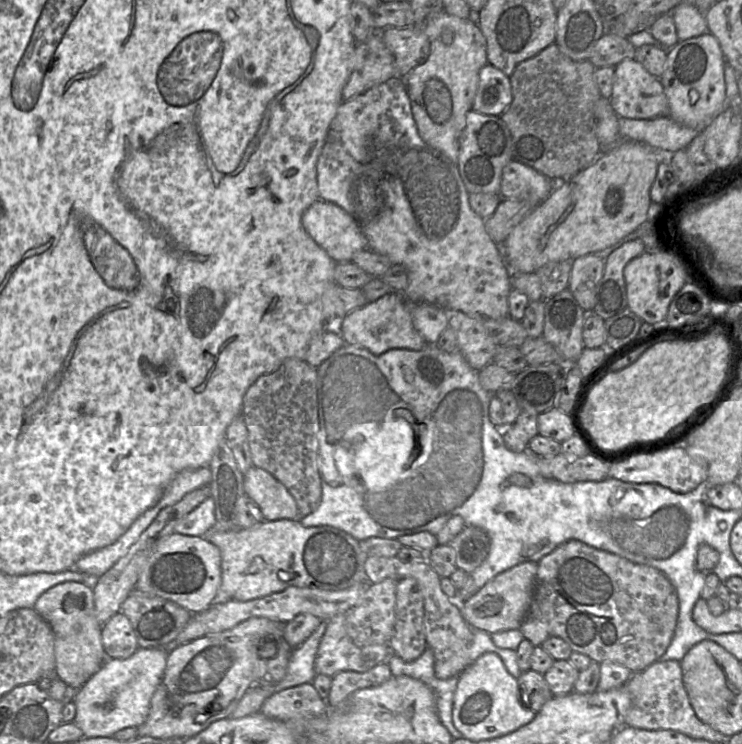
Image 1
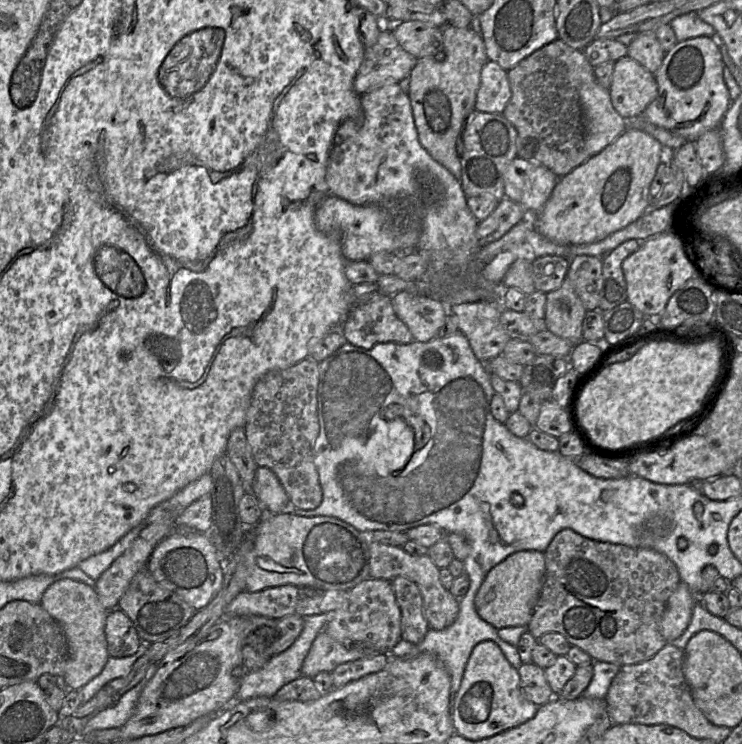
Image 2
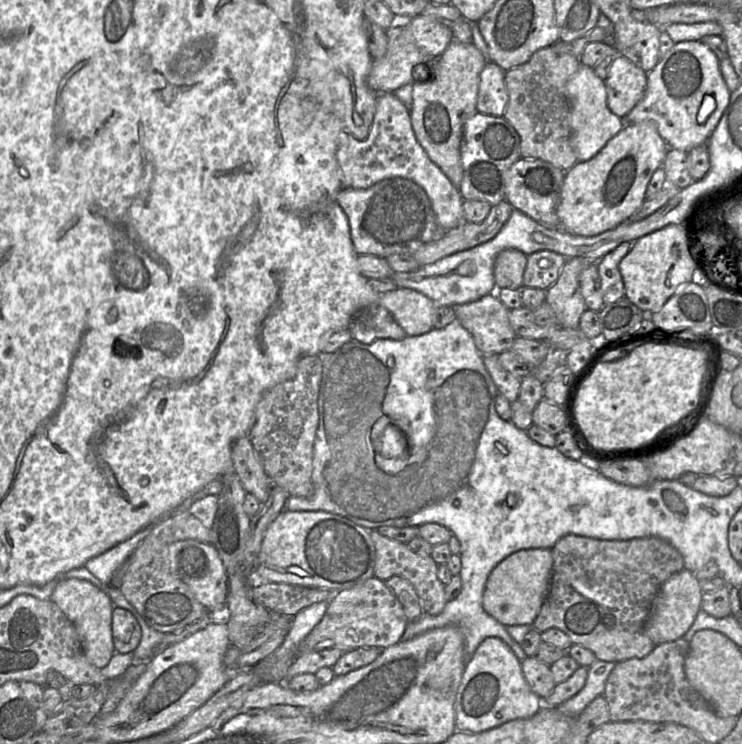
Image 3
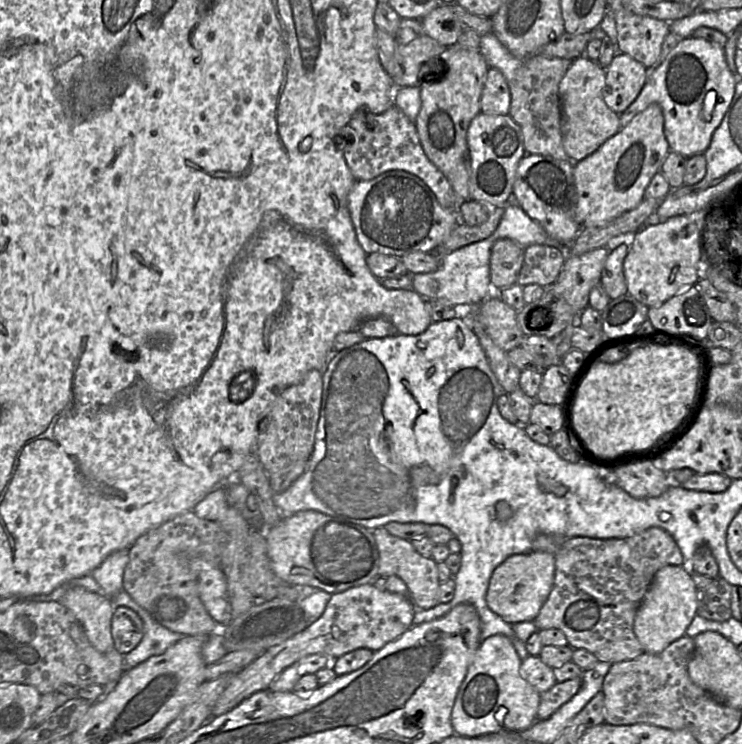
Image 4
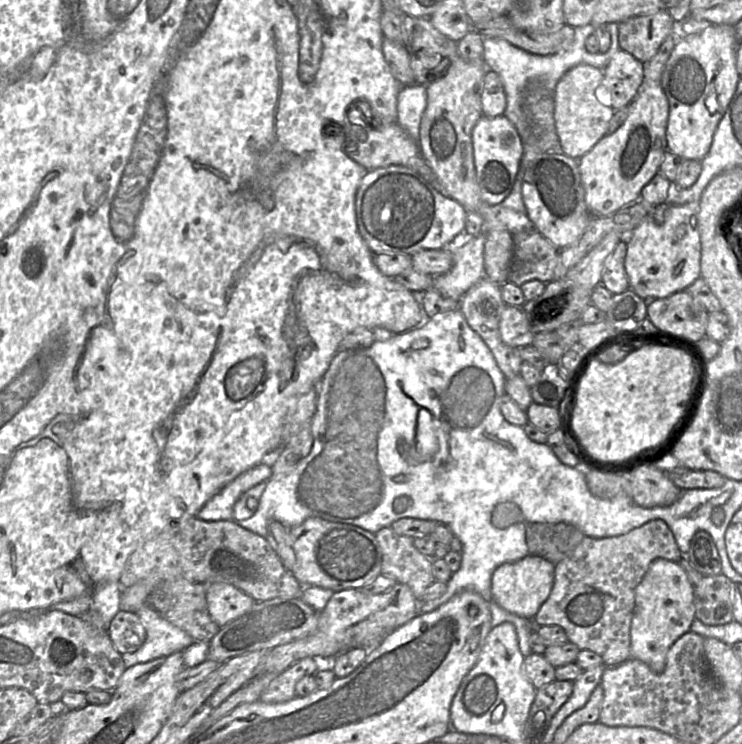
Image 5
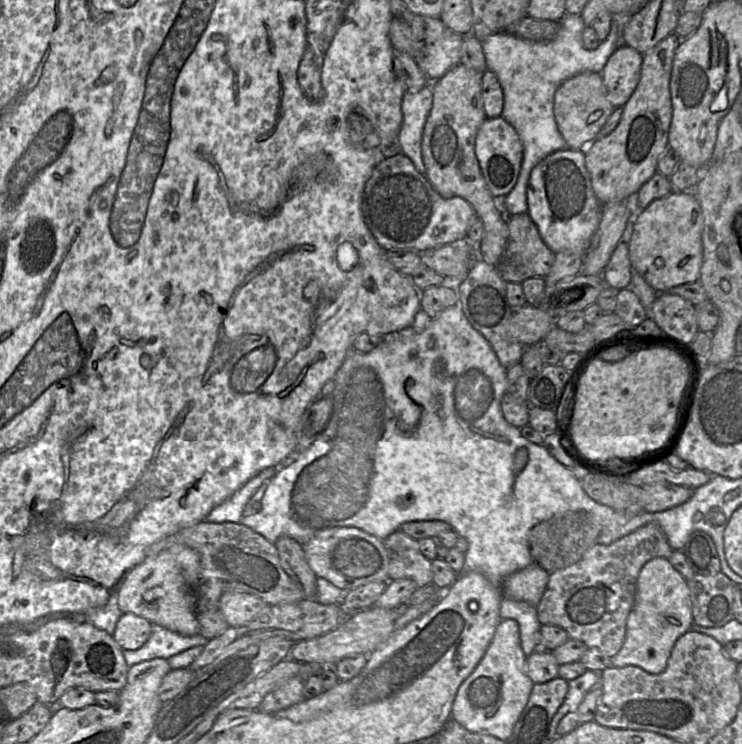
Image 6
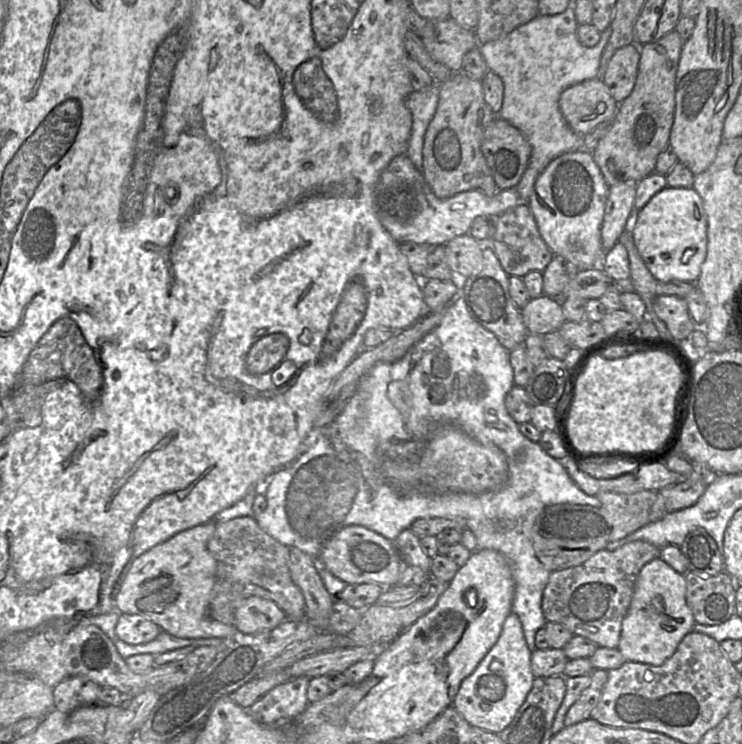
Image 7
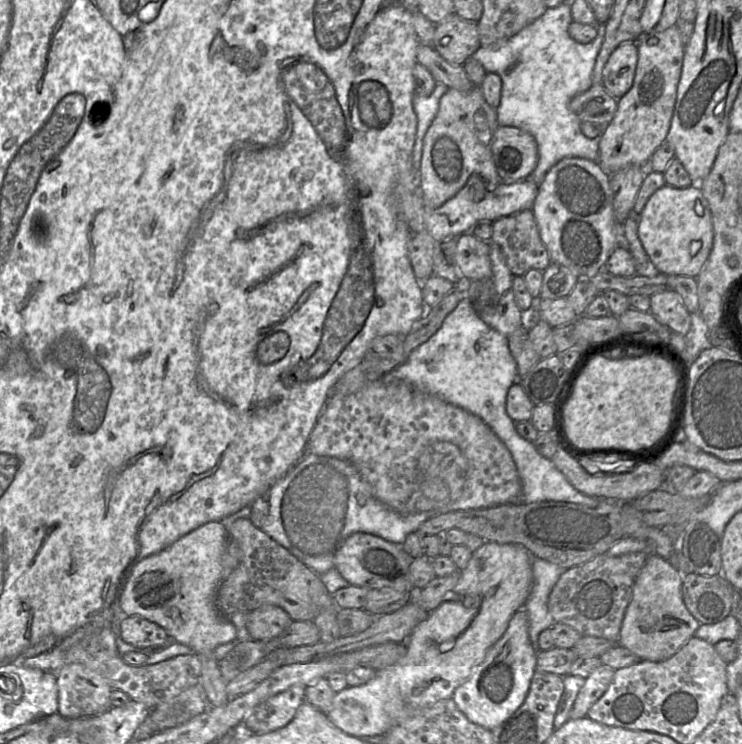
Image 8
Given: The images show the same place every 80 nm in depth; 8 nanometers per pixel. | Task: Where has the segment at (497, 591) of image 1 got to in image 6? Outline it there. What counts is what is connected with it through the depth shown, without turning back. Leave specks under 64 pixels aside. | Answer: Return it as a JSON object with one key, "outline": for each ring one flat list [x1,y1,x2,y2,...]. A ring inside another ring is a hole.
{"outline":[[533,562,504,578,501,585,503,598,538,606,546,590,550,573]]}

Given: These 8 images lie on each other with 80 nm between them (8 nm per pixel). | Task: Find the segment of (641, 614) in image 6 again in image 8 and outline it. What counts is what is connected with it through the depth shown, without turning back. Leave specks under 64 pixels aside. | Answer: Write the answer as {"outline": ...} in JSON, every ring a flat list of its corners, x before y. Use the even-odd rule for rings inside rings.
{"outline":[[656,553,648,555,634,580,631,599,626,607,619,631,618,645,630,650,640,660,660,662,673,656,694,636,701,623,690,614,683,602,682,576,668,560,661,558]]}

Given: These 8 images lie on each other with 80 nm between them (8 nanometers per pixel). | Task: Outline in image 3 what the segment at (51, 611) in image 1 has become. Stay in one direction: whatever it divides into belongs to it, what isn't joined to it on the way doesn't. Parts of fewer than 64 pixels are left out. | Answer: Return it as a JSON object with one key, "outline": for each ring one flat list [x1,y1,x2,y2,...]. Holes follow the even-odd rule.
{"outline":[[67,580,56,585,50,601,75,626,88,661,99,669,105,668,115,652,111,629,114,605,107,593,86,581]]}

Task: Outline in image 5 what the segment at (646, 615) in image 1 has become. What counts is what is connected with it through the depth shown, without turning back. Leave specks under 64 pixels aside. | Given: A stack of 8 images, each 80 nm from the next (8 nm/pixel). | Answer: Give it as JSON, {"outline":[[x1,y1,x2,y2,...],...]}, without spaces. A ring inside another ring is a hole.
{"outline":[[656,519,651,520,643,524,642,526,631,530,630,532,614,536,614,537,607,537,607,538,593,538,585,536,580,544,574,549,574,551,567,556,565,559,560,561,558,564,555,565,555,575,554,575,554,584,551,590,551,593,548,599,541,605,540,609,534,616,534,622,537,626,549,626,549,625,557,625,560,626,566,633,568,637,568,641,574,643,578,646,580,650,591,650,598,655,601,656,603,659,604,664,606,667,615,666,624,661,631,658,630,655,630,625,633,616,633,610,635,607,635,588,642,580,643,576,645,575,646,571,649,568,651,562,657,558,663,558,673,562,679,562,683,554,679,550,675,538,666,525,666,523,662,520]]}

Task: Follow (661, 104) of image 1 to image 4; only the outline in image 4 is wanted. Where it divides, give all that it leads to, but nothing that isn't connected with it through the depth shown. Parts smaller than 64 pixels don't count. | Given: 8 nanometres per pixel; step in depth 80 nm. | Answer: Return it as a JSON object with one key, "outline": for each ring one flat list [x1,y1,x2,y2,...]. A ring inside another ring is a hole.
{"outline":[[616,53,605,69,603,99,618,115,636,99,650,71,640,62,624,53]]}

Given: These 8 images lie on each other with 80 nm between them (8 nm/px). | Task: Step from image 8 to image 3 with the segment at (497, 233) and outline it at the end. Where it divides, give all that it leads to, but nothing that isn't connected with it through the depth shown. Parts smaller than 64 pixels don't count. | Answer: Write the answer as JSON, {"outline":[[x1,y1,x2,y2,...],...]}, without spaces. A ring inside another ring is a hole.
{"outline":[[550,250,527,255,523,286,548,290,558,280,566,261,564,255]]}

